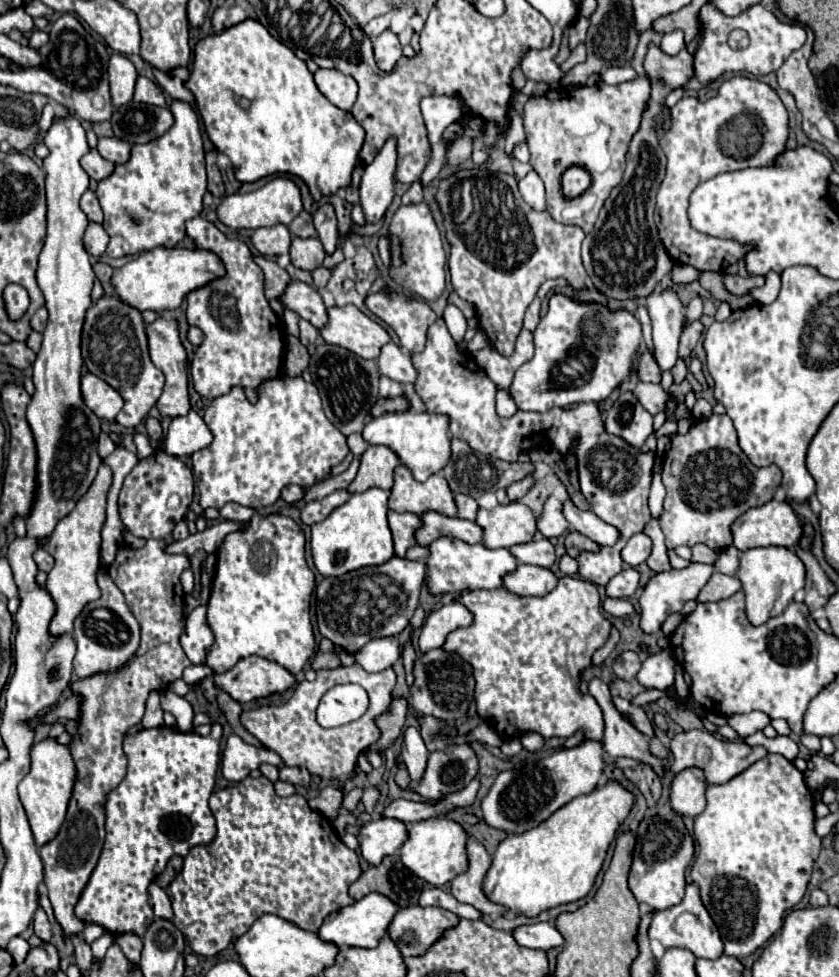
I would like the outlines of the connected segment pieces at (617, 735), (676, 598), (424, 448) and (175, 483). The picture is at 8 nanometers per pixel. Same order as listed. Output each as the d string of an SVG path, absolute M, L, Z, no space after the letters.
M593 678L589 682L589 694L597 700L597 704L603 710L603 720L605 720L605 738L603 738L603 742L605 742L607 754L611 758L621 758L621 756L637 758L639 762L649 764L653 768L653 772L659 778L663 778L665 776L663 762L649 752L647 738L633 724L629 724L619 714L619 710L613 706L609 686L603 684L599 678Z
M691 562L683 570L667 570L667 572L655 574L647 582L647 586L645 586L645 590L643 590L641 598L639 598L639 604L641 604L641 628L647 634L657 632L661 628L661 624L665 622L665 616L679 612L687 600L695 600L695 596L707 584L707 580L713 574L713 570L715 570L715 564L697 564L697 562Z
M419 412L419 414L383 414L379 418L373 418L365 428L363 428L363 438L369 444L385 444L389 446L405 464L411 472L413 478L423 482L429 476L441 472L445 464L451 458L451 434L449 434L449 418L445 414L429 414L429 412Z
M163 450L139 460L119 492L119 512L125 528L139 538L169 538L175 524L185 518L193 500L193 472Z

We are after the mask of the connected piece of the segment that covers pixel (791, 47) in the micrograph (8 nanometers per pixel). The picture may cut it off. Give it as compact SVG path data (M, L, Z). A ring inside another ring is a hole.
M707 2L699 10L699 30L701 30L701 44L695 52L695 78L701 84L709 84L717 80L725 72L749 72L755 76L763 76L775 72L791 52L799 50L805 44L805 30L799 24L781 22L773 12L765 10L761 4L753 4L743 10L739 16L725 16L717 10L711 2ZM733 30L745 30L749 36L749 46L743 50L733 50L729 46L729 34Z

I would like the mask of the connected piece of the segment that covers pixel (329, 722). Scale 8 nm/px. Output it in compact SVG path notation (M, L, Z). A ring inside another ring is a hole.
M335 686L321 698L317 708L317 722L323 728L343 726L363 716L367 706L369 698L361 686Z

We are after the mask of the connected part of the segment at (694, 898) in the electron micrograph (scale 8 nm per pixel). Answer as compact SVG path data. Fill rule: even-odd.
M689 884L685 890L685 896L679 904L655 912L651 928L649 928L649 938L659 940L665 948L685 948L691 950L697 958L719 958L723 956L723 940L719 936L719 930L715 922L711 920L707 908L703 906L699 898L699 888L697 884Z

